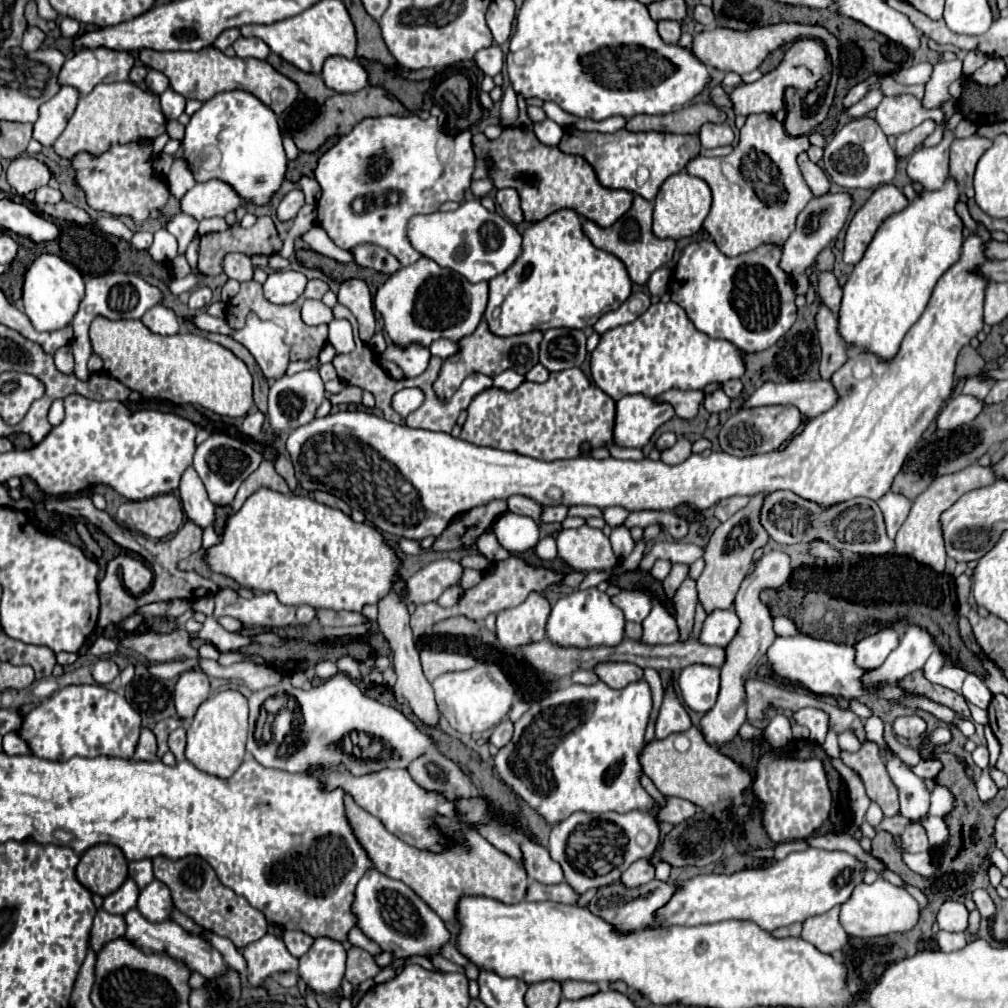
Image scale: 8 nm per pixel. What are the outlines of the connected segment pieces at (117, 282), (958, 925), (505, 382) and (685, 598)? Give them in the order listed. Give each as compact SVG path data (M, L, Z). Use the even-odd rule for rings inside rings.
M108 273L108 275L90 277L86 281L84 299L80 301L78 313L74 315L74 321L72 321L72 327L74 327L72 353L74 353L74 361L76 361L76 369L74 369L76 377L80 377L82 381L88 381L88 377L90 377L90 371L86 367L86 363L92 355L92 347L88 345L88 327L96 315L102 315L108 319L142 319L142 315L148 309L152 309L154 305L160 305L162 301L164 301L162 291L156 285L150 285L148 281L144 281L136 273Z
M946 901L938 911L938 927L944 931L966 931L968 929L968 909L958 901Z
M504 371L500 375L494 377L494 387L496 389L504 389L504 391L512 391L512 389L518 389L520 385L524 383L524 377L514 373L514 371Z
M686 577L680 587L674 593L674 611L676 611L676 621L680 627L680 635L682 641L686 641L690 637L692 625L694 625L694 611L696 611L696 603L698 603L698 593L696 593L696 581L692 577Z

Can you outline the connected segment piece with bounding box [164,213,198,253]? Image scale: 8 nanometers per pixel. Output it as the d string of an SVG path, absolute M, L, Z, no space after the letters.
M178 213L174 217L166 217L164 227L166 227L166 231L170 231L178 239L178 245L180 245L178 249L180 249L180 253L184 253L184 249L190 245L192 237L198 229L198 223L190 215Z

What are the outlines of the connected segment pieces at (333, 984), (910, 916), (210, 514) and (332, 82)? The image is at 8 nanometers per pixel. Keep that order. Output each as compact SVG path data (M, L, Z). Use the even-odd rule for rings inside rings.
M320 937L312 943L308 953L300 957L300 977L316 993L332 993L340 987L346 967L346 949L342 943Z
M878 877L872 885L858 885L852 897L840 907L840 923L852 937L878 937L890 933L906 933L916 927L920 921L920 905L918 901L902 887L892 885L890 881Z
M188 467L182 475L180 499L182 499L182 507L184 507L186 517L196 527L200 527L204 531L206 527L210 527L214 523L216 507L210 503L210 499L206 495L206 489L204 489L204 483L200 481L194 467Z
M328 57L322 69L324 83L338 93L356 93L368 85L368 73L358 59Z

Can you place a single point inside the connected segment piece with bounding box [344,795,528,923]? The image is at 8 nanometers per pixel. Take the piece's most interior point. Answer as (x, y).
(440, 879)

